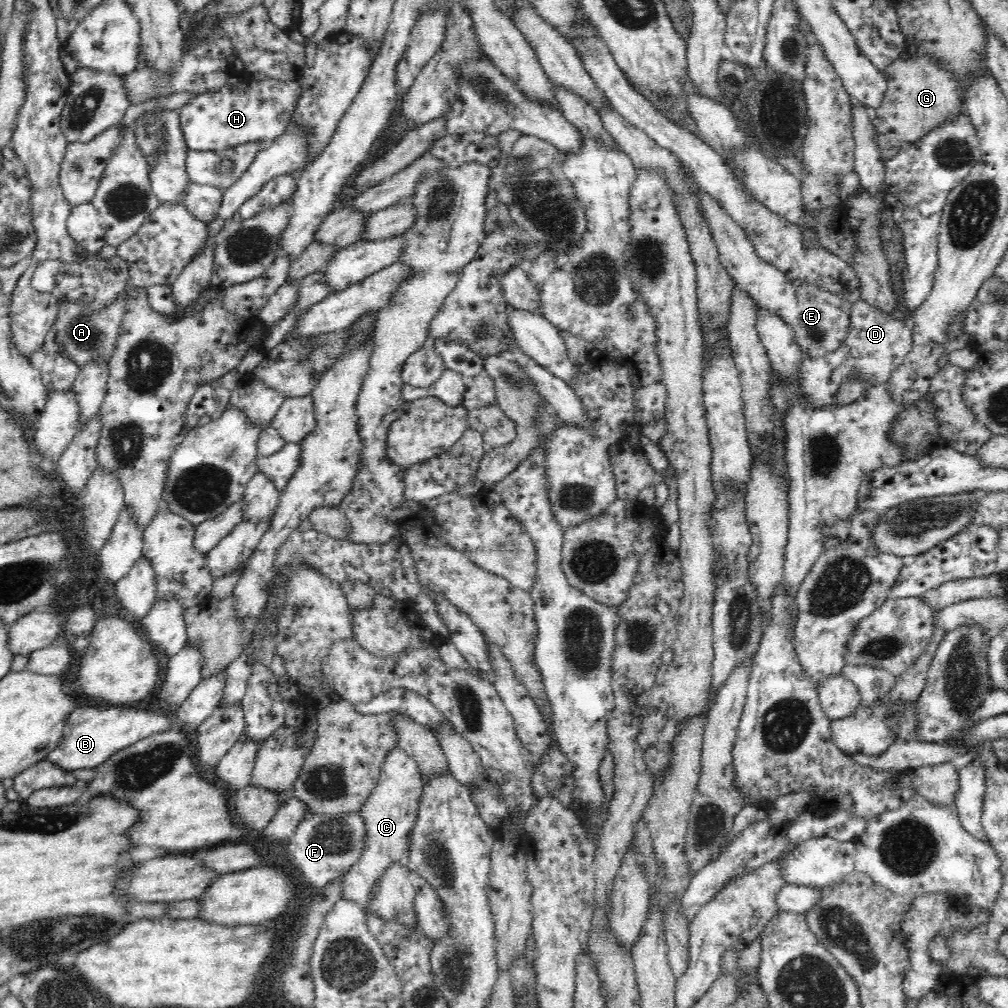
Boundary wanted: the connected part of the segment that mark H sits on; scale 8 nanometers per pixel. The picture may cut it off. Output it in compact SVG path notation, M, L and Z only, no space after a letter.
M244 71L242 80L238 84L222 86L218 90L195 95L182 106L179 119L187 148L198 151L224 152L244 143L259 142L266 139L274 141L291 129L293 112L300 95L301 82L299 82L299 78L288 82L280 82L273 78L270 80L252 80L249 74Z

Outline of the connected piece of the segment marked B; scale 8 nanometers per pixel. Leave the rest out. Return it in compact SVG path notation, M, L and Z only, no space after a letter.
M113 705L106 708L108 710L78 706L74 709L65 720L61 745L54 748L46 756L46 760L70 772L78 768L94 768L112 758L118 750L130 748L151 734L163 733L172 728L170 713L166 713L166 710L162 712L158 710L157 714L154 714L154 712L134 710L134 708L122 710Z

